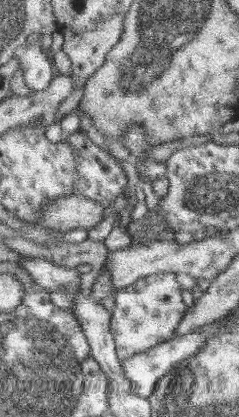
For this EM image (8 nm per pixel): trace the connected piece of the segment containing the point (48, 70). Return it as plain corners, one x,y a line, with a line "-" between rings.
40,41
24,47
18,53
17,58
24,83
32,93
50,87
50,83
52,83
52,79
57,72
51,52
49,50
45,51

